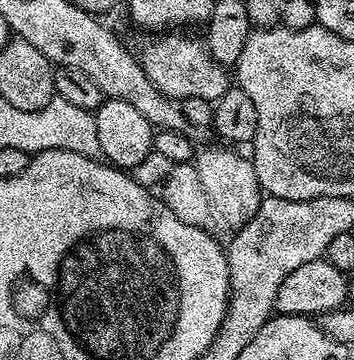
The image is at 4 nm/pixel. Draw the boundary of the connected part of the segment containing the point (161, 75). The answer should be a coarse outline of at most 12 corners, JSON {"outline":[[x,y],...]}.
{"outline":[[189,30],[149,34],[135,47],[164,96],[217,101],[231,87]]}

